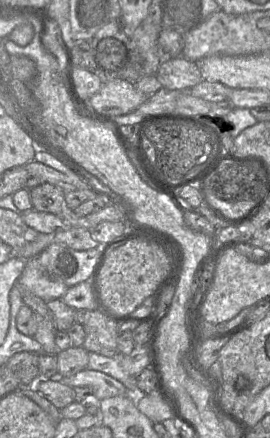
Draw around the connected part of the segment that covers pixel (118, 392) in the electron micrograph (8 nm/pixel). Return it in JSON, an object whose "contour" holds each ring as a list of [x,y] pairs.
{"contour":[[[84,369],[69,377],[59,378],[71,387],[91,388],[94,396],[99,400],[115,396],[128,396],[128,390],[120,381],[103,372]]]}

